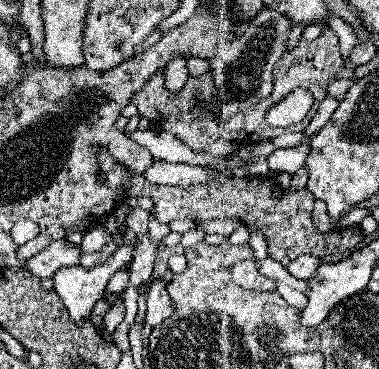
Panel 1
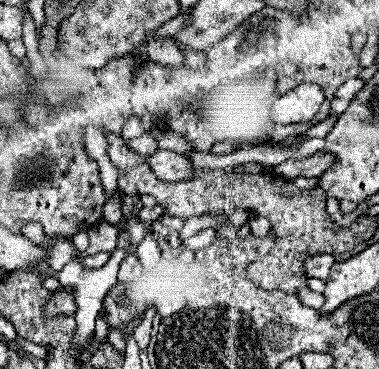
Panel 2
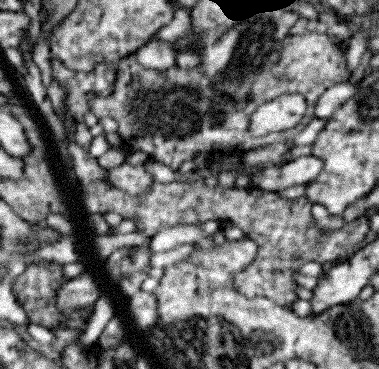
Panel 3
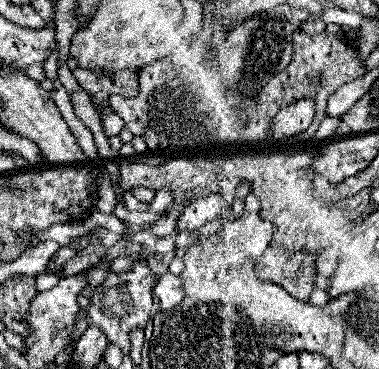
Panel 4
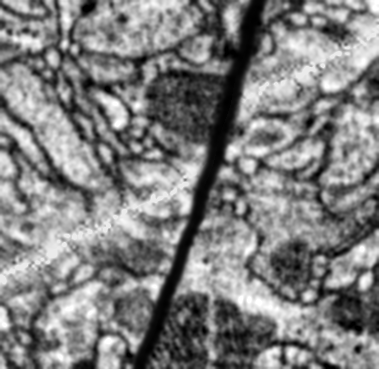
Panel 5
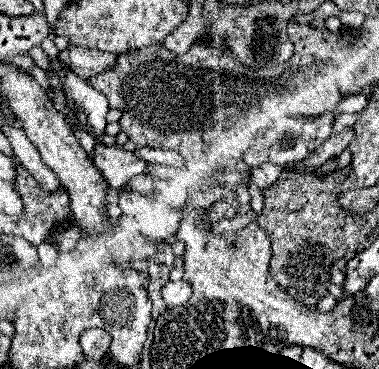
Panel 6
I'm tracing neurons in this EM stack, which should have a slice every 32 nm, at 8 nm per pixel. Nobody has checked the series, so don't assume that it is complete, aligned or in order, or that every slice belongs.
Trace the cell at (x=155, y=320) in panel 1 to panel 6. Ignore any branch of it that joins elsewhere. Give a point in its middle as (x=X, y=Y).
(x=174, y=293)

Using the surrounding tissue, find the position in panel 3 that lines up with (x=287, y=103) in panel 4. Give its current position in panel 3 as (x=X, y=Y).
(x=276, y=97)

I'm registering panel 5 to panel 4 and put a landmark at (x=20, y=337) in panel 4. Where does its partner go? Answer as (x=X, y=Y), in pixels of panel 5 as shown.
(x=37, y=340)

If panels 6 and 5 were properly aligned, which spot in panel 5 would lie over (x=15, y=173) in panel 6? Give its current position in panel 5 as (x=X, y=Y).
(x=21, y=175)

